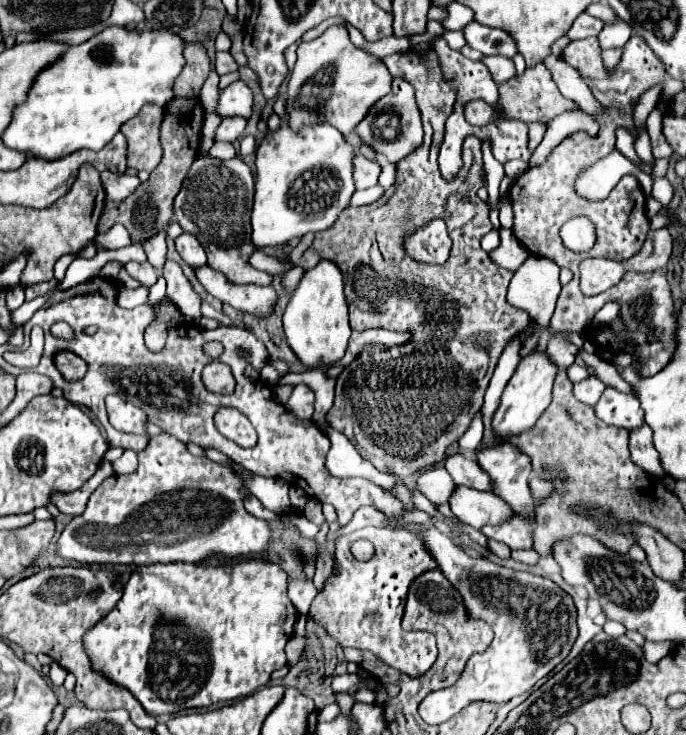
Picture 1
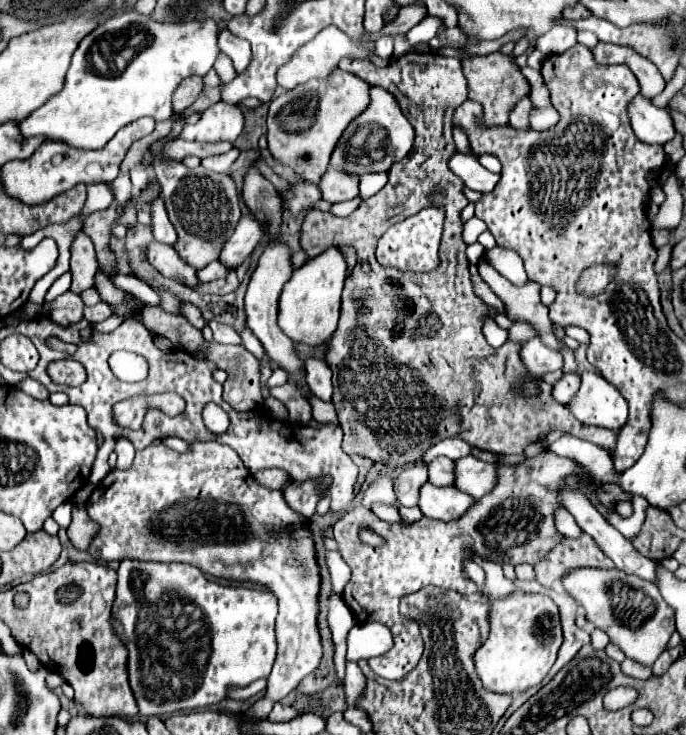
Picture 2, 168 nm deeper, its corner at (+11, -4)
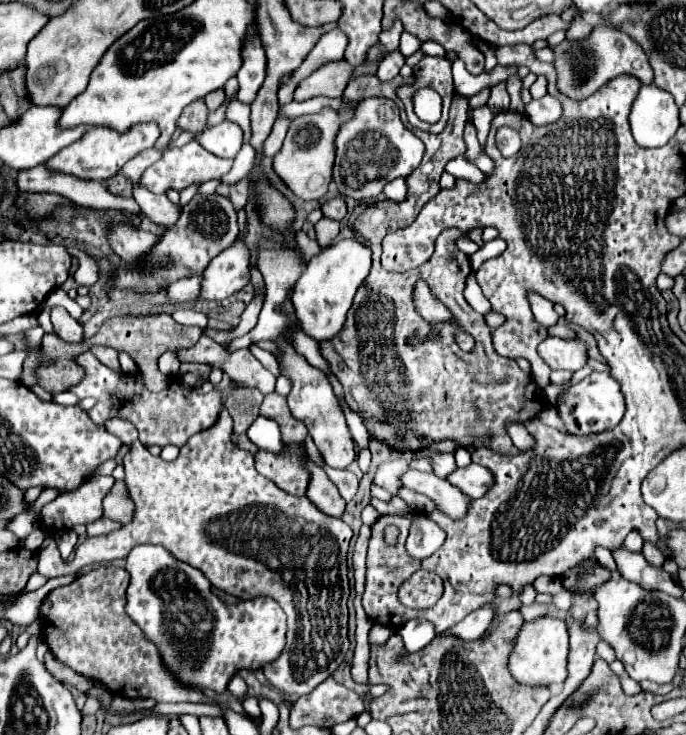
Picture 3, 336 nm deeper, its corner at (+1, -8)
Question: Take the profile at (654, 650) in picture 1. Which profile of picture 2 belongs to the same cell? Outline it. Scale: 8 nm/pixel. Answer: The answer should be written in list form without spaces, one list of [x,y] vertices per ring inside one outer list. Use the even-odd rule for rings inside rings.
[[[625,659],[621,663],[621,669],[625,669],[625,673],[629,673],[631,677],[637,677],[637,679],[647,679],[651,675],[651,667],[649,665],[637,663],[633,659]]]

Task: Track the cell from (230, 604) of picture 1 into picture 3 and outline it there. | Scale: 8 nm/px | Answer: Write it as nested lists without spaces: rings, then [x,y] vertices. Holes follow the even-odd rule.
[[[137,545],[131,549],[127,557],[127,571],[131,575],[127,589],[127,615],[141,627],[147,639],[159,647],[171,673],[199,689],[223,693],[239,669],[261,669],[265,661],[277,659],[285,647],[285,613],[271,597],[255,597],[227,607],[211,593],[211,585],[199,569],[171,557],[171,553],[167,553],[167,549],[161,545]],[[167,571],[181,573],[177,573],[173,579],[167,575]]]

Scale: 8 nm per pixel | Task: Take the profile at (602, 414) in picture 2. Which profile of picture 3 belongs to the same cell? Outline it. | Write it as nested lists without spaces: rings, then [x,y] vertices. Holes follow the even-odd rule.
[[[593,371],[589,377],[585,377],[581,383],[573,385],[565,397],[563,403],[557,407],[559,419],[565,423],[567,433],[571,435],[595,435],[603,433],[607,429],[613,429],[619,425],[625,413],[625,397],[621,393],[619,383],[609,373],[597,373]]]

